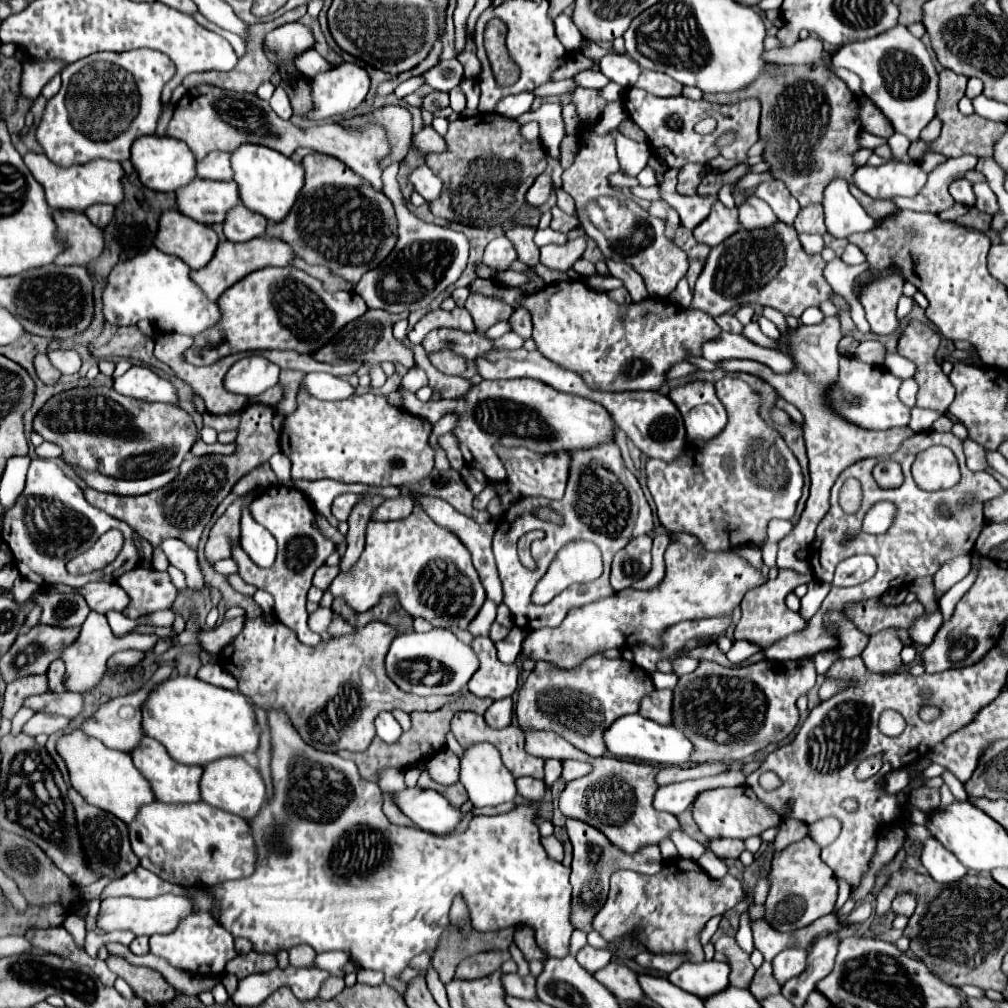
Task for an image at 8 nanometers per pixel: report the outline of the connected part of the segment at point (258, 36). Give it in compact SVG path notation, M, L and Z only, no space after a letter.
M297 7L297 9L293 9L293 11L287 11L285 15L281 15L281 17L273 19L273 21L269 21L269 23L257 23L257 25L253 25L253 29L251 29L251 39L247 41L247 55L239 59L239 63L237 63L237 67L235 67L233 71L229 71L229 73L205 73L205 75L197 75L197 73L195 73L195 75L189 75L189 77L183 81L183 85L185 85L187 89L193 89L195 85L207 83L207 85L215 85L215 87L221 87L221 89L227 89L227 91L255 93L255 89L257 89L263 81L267 81L267 79L271 77L271 73L275 71L275 67L267 61L267 57L265 57L263 51L261 51L261 39L265 37L267 31L271 31L271 29L283 25L283 23L299 21L305 13L307 13L307 7Z

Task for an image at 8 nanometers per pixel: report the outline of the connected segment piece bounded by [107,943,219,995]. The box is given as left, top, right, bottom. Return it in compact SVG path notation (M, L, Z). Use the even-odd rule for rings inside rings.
M119 943L107 945L107 951L109 951L109 953L117 953L119 957L127 959L127 961L133 963L133 965L145 965L145 967L151 967L151 969L159 971L171 987L175 987L177 991L181 991L181 993L185 993L185 995L199 995L199 993L203 993L203 991L211 991L211 987L213 987L215 983L219 983L219 977L199 977L199 975L191 975L191 973L187 973L187 971L183 971L183 969L171 967L167 961L163 961L163 959L151 955L151 953L147 953L147 955L135 955L135 953L131 953L129 947L119 945Z

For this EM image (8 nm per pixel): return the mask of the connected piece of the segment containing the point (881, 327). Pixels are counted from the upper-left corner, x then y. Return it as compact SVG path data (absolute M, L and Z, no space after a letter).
M879 275L879 277L873 277L871 283L859 297L861 305L865 307L865 313L867 313L867 321L871 325L871 329L877 333L877 335L891 335L891 333L897 333L901 331L901 323L899 319L895 317L895 309L897 309L897 301L899 297L903 295L903 281L901 277L897 275Z

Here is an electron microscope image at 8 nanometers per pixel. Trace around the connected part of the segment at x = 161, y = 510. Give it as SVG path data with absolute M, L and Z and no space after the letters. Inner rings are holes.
M259 403L247 407L241 417L243 423L239 425L237 449L233 455L189 457L181 463L175 481L171 481L163 489L157 489L143 497L121 497L113 493L101 493L95 489L85 489L85 495L95 507L103 509L105 513L121 521L127 521L137 531L137 535L141 535L153 547L159 547L161 541L167 537L177 537L197 551L205 525L209 523L217 505L231 493L233 485L249 471L267 463L271 455L279 451L279 433L273 429L271 419L273 407Z

